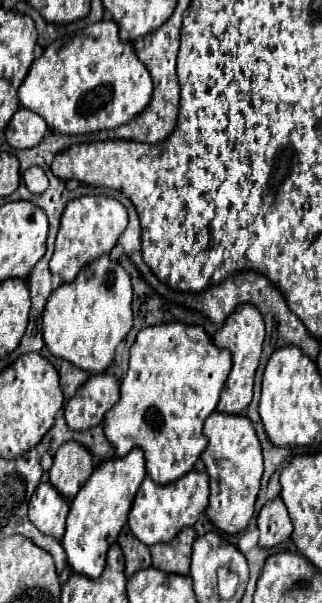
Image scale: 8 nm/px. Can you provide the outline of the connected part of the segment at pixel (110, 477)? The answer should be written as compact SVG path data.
M135 447L125 457L115 457L101 463L91 475L91 481L87 481L87 485L83 485L83 489L77 493L67 515L67 531L61 539L67 561L75 573L87 575L91 579L97 579L101 575L107 549L117 541L119 531L127 525L131 503L145 475L145 455Z

